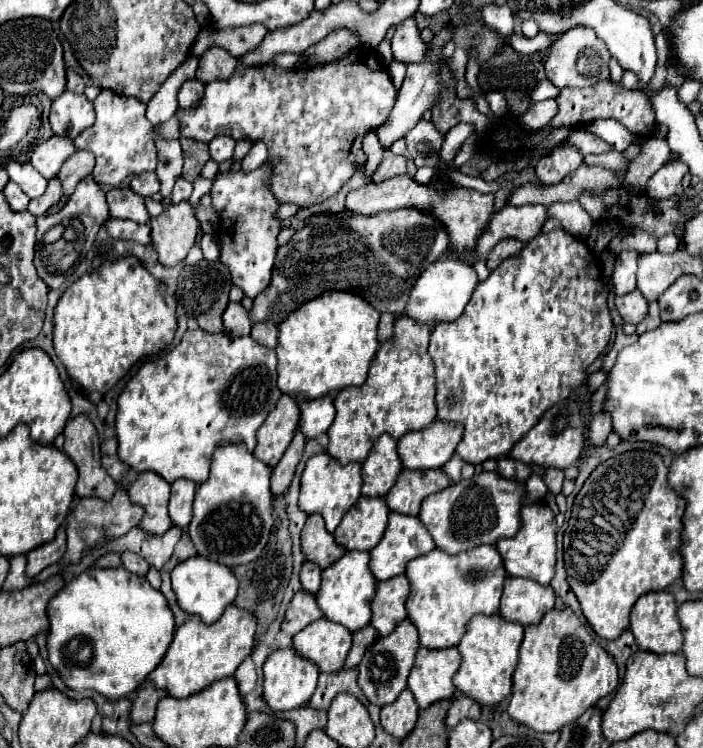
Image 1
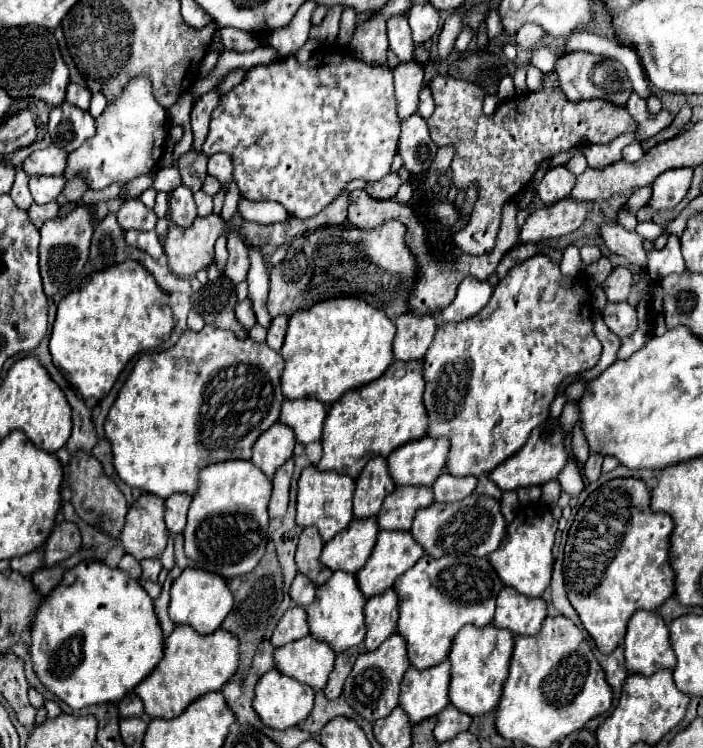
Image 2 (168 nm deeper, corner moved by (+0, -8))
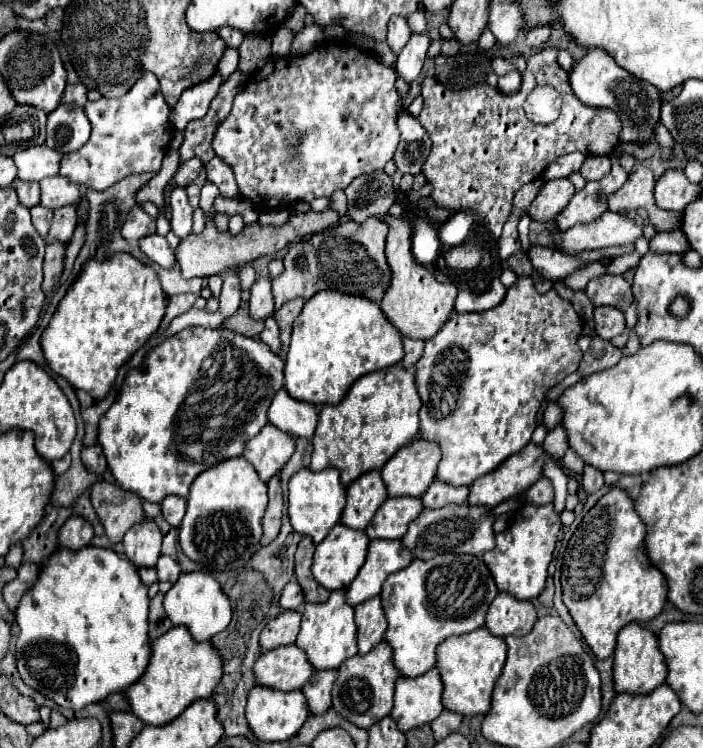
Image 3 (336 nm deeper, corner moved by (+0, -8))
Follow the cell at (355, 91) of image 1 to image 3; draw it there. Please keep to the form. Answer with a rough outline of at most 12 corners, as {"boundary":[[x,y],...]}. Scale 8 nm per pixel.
{"boundary":[[328,42],[270,62],[212,148],[260,210],[382,170],[392,66]]}

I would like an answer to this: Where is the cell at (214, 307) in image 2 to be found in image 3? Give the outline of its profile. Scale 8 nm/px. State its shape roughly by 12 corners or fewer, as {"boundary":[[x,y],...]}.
{"boundary":[[248,304],[240,308],[222,326],[254,338],[262,332],[264,322],[252,320]]}

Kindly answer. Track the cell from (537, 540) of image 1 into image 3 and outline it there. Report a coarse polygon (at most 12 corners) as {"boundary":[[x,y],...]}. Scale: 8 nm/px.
{"boundary":[[552,504],[524,506],[484,554],[498,590],[538,598],[558,540]]}

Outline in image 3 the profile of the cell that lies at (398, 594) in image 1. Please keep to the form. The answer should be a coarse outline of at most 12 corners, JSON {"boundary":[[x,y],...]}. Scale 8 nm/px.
{"boundary":[[380,596],[356,606],[358,652],[386,634]]}

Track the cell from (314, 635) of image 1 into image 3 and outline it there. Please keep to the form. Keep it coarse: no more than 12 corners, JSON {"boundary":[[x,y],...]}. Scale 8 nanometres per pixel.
{"boundary":[[290,644],[264,652],[256,684],[300,690],[316,670]]}

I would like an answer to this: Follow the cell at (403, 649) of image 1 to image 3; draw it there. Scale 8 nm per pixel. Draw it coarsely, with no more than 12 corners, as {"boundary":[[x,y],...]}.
{"boundary":[[386,640],[340,666],[332,706],[370,728],[392,712]]}

